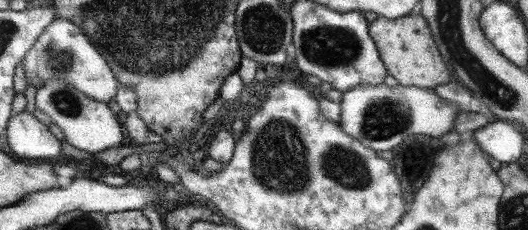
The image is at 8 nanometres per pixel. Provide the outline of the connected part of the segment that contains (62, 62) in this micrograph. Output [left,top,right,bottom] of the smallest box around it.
[24,19,119,103]

